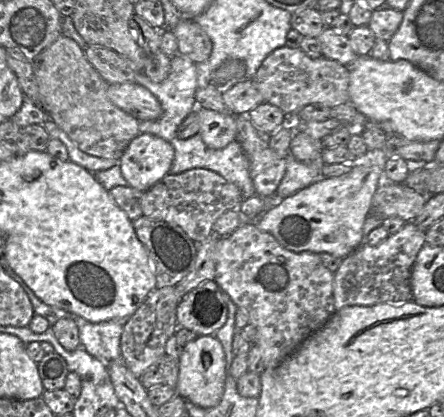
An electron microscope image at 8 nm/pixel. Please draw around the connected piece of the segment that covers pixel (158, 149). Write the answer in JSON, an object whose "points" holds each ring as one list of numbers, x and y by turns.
{"points":[[138,134,126,147,118,164,128,185,145,192,170,173,174,147,149,134]]}

